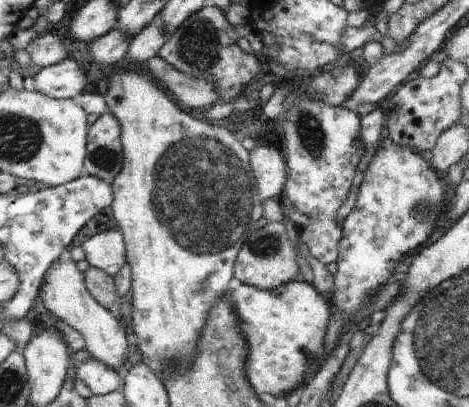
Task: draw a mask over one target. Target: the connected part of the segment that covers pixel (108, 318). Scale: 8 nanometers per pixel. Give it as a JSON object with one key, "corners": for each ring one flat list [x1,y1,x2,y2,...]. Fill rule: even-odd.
{"corners":[[72,259,64,262,53,261,44,274,38,291,39,298,51,314,55,314,61,321,80,332,91,358,114,368,121,377,127,374,127,370,122,366,128,358,128,345,125,331,119,324,119,317,116,312,103,308,89,294,84,283,83,273,77,269,75,261]]}

